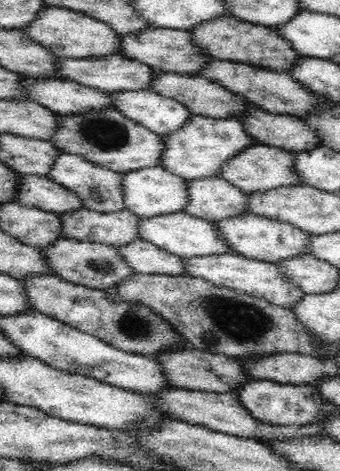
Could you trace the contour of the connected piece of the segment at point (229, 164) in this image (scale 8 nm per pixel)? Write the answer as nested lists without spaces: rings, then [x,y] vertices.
[[[262,143],[248,145],[244,150],[232,155],[222,166],[221,171],[217,174],[226,182],[241,188],[246,194],[256,191],[272,190],[276,187],[289,187],[305,184],[299,180],[295,173],[293,152],[284,151],[280,147],[271,147]]]

